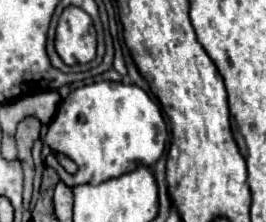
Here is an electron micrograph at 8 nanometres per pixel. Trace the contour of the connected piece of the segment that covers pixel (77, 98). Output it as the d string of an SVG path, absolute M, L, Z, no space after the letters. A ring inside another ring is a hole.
M96 82L70 92L58 106L56 116L48 124L46 140L54 156L48 156L46 164L58 170L60 180L68 186L100 184L140 164L154 166L166 148L166 136L160 106L142 88L122 82ZM58 154L76 162L78 172L68 174L58 162Z

